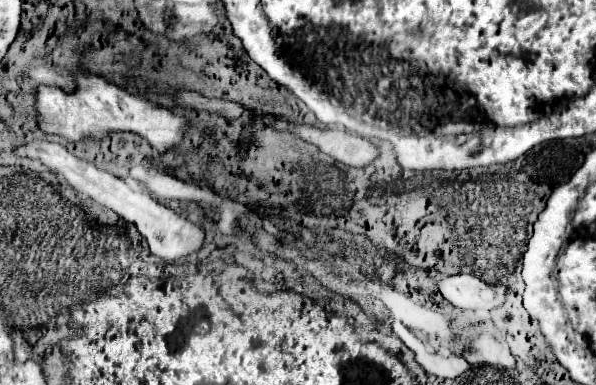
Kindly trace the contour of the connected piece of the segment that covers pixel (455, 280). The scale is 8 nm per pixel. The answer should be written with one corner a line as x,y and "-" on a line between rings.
449,275
439,281
441,295
459,309
491,311
505,301
503,285
487,285
475,275

